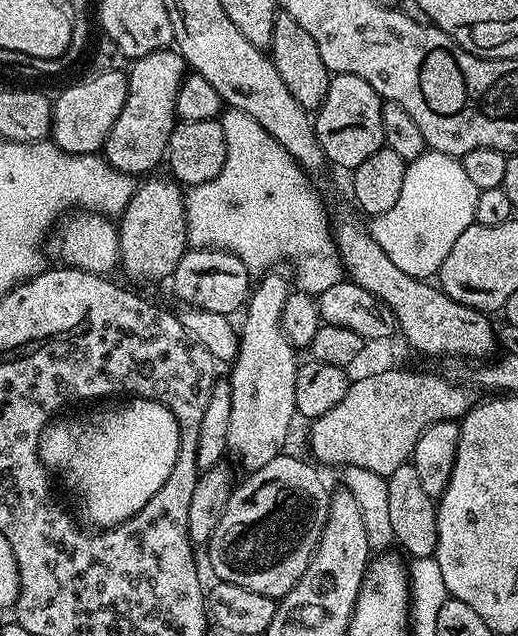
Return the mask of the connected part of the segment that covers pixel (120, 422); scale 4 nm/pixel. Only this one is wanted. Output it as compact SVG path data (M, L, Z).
M126 398L111 404L114 405L103 412L92 413L90 420L55 419L42 431L38 443L38 453L46 471L57 479L59 476L74 491L83 514L94 523L91 525L102 530L132 518L151 500L156 490L168 482L168 474L172 474L172 466L176 466L180 446L180 430L176 418L160 402Z

